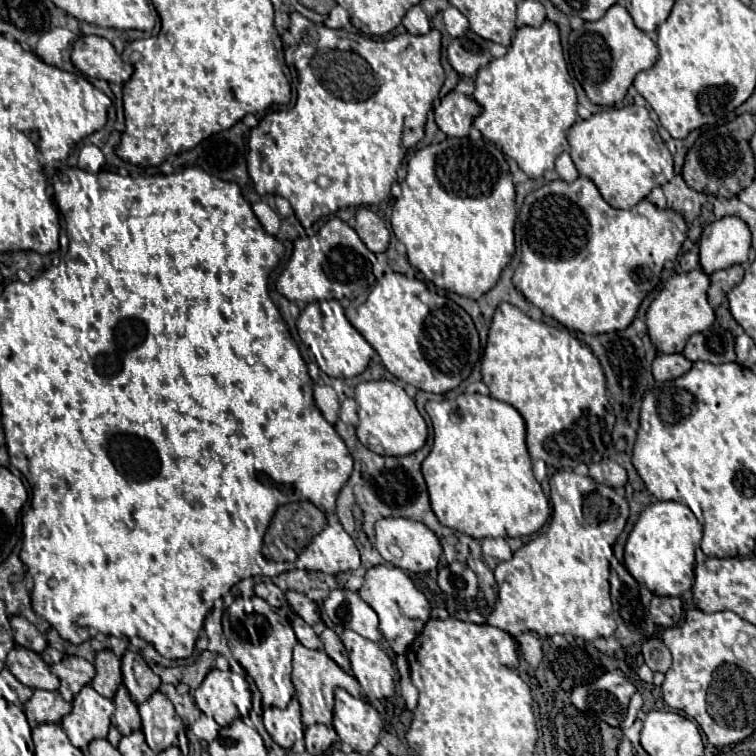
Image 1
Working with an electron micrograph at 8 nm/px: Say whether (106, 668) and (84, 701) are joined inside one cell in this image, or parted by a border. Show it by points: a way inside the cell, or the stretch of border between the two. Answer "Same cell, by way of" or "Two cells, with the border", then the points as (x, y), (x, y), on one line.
Two cells, with the border (90, 684), (99, 694), (101, 694), (101, 696), (104, 696), (108, 699), (113, 699)

